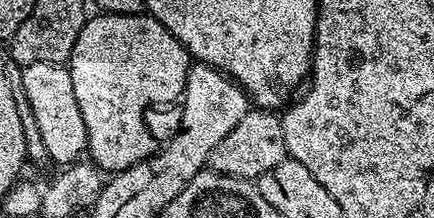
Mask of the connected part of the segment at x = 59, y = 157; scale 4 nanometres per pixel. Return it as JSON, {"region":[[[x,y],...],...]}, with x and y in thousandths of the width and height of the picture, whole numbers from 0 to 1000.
{"region":[[[101,280],[99,289],[71,289],[69,298],[55,303],[51,312],[51,362],[55,431],[62,436],[62,468],[71,482],[74,523],[81,528],[81,550],[88,564],[90,610],[99,628],[99,661],[113,697],[113,739],[127,748],[134,739],[134,761],[150,766],[161,748],[175,743],[177,720],[184,702],[194,706],[198,697],[200,670],[196,661],[196,569],[191,564],[191,528],[182,509],[182,472],[173,454],[173,399],[164,399],[164,344],[159,339],[157,312],[147,294],[127,280]]]}

